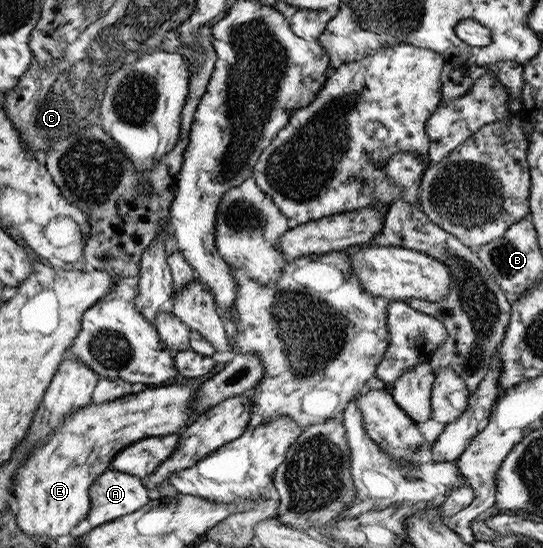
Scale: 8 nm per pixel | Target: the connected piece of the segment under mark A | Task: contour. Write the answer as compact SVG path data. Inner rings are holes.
M108 469L92 485L90 496L92 509L88 521L95 528L138 512L152 495L142 478Z

